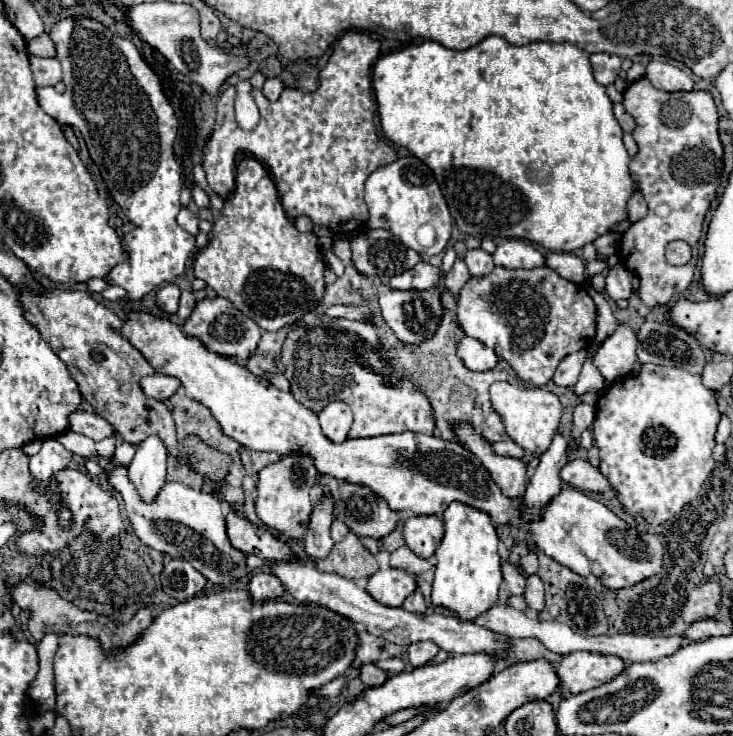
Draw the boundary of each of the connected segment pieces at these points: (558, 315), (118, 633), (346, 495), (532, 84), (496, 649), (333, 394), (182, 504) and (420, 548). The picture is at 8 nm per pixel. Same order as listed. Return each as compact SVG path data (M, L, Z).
M495 267L485 277L471 277L457 297L457 323L465 335L491 347L515 369L521 381L533 387L551 381L565 355L591 345L595 315L595 303L589 293L549 267Z
M9 585L9 593L13 597L13 601L31 613L29 617L29 631L33 633L33 639L35 639L35 645L41 643L41 639L47 635L47 633L57 633L57 635L87 635L87 637L93 637L95 641L99 641L101 649L105 649L105 653L111 653L115 649L123 649L127 645L131 645L133 641L137 641L145 629L151 625L153 621L153 613L149 607L143 607L135 613L135 617L127 623L127 625L117 625L113 623L111 619L103 617L95 613L94 611L81 611L77 609L73 603L69 601L63 601L55 591L51 589L41 589L41 587L31 587L31 585Z
M331 479L329 481L329 491L335 499L335 519L349 523L349 531L359 535L359 537L373 537L373 539L383 539L385 535L389 535L397 521L399 521L399 513L391 511L387 501L377 497L373 499L373 491L369 487L363 485L353 485L341 479Z
M489 35L475 47L465 51L453 51L437 41L425 41L401 51L393 51L381 57L373 67L373 89L379 105L379 119L387 139L399 147L407 147L415 157L425 161L437 177L437 183L447 199L449 211L457 227L473 237L519 237L537 243L549 251L571 253L587 243L593 243L599 235L609 233L619 221L627 219L627 201L633 193L633 181L629 173L629 155L623 145L623 129L613 117L613 103L607 97L607 89L595 81L589 55L571 43L537 41L529 45L511 45L503 37Z
M289 561L289 563L273 563L273 573L283 581L287 591L295 597L299 603L317 603L321 607L327 607L359 625L365 625L365 629L377 637L383 637L397 645L411 645L415 641L431 639L435 641L443 651L451 651L453 655L463 653L493 653L501 655L507 647L505 641L497 641L493 631L483 629L471 621L457 621L457 617L445 617L437 613L409 613L403 607L385 607L377 603L363 587L359 587L355 581L339 577L337 573L321 573L313 565L301 563L301 561Z
M293 325L279 355L283 375L291 385L293 397L315 413L319 413L331 401L347 403L355 415L355 421L349 429L351 439L403 431L433 435L435 419L429 399L411 383L409 377L401 377L397 385L389 385L383 375L375 373L369 365L363 365L361 355L357 353L361 345L365 345L363 339L347 329L325 329L325 325Z
M115 467L109 481L123 495L131 525L145 545L169 555L173 555L175 551L177 557L185 557L199 573L203 573L211 583L221 585L223 589L231 587L237 579L249 577L249 567L245 563L247 555L229 543L225 515L219 499L181 483L165 483L157 501L147 505L139 499L139 493L129 481L125 467Z
M415 515L403 525L403 537L407 547L421 559L435 555L443 537L443 519L439 515Z

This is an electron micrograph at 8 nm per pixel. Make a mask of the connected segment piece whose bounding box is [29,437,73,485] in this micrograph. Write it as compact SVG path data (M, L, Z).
M55 437L45 439L37 455L29 459L29 473L37 485L47 485L47 481L71 463L71 451L67 451Z

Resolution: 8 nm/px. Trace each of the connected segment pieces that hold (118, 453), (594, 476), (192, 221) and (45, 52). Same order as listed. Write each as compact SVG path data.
M119 443L117 445L117 449L115 449L115 455L113 455L113 461L117 463L117 465L129 465L131 463L131 459L133 459L133 455L135 455L135 447L131 445L131 443Z
M573 459L561 469L561 479L569 483L573 489L591 491L591 493L605 493L611 489L605 475L593 467L585 459Z
M183 207L183 209L179 211L177 215L177 222L191 235L197 235L197 233L199 233L199 229L197 229L199 219L197 219L197 217L195 217L195 215L187 209L187 207Z
M47 33L27 41L27 53L37 57L55 57L55 45Z

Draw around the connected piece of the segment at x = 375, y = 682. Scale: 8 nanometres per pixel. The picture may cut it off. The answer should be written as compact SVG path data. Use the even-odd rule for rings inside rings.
M363 665L361 667L361 681L367 685L367 687L379 687L379 685L383 685L385 681L387 681L387 673L385 671L381 671L381 669L377 669L375 665Z

